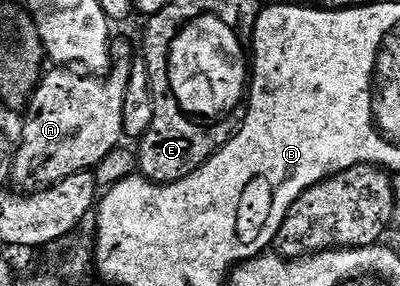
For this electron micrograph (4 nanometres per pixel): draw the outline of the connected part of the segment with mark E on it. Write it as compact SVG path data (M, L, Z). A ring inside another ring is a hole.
M168 72L161 77L149 77L149 84L153 96L154 117L151 119L150 126L147 127L146 133L139 139L138 145L141 146L136 146L135 149L139 173L140 176L154 183L178 181L194 173L201 165L206 165L209 158L212 157L215 152L213 137L201 126L204 124L198 123L190 114L182 111L180 103L174 99L172 93L169 91Z

